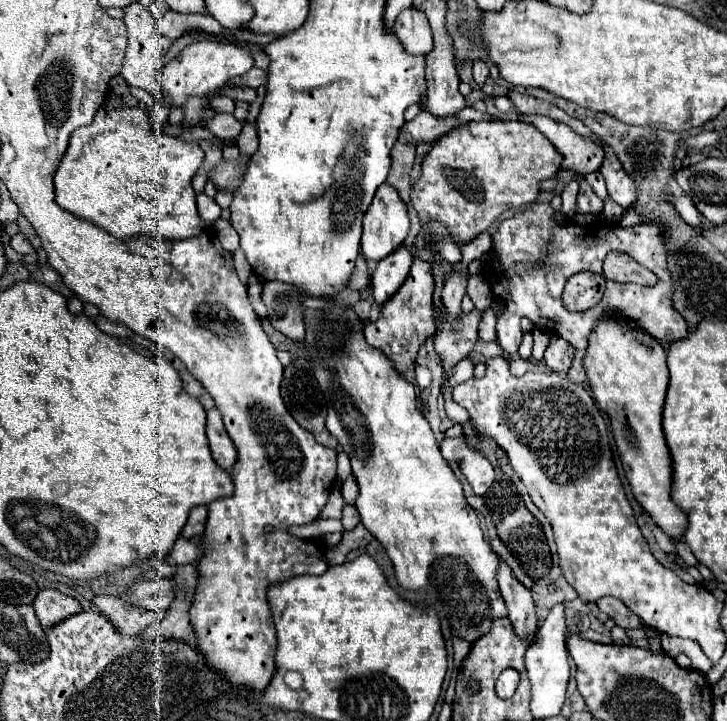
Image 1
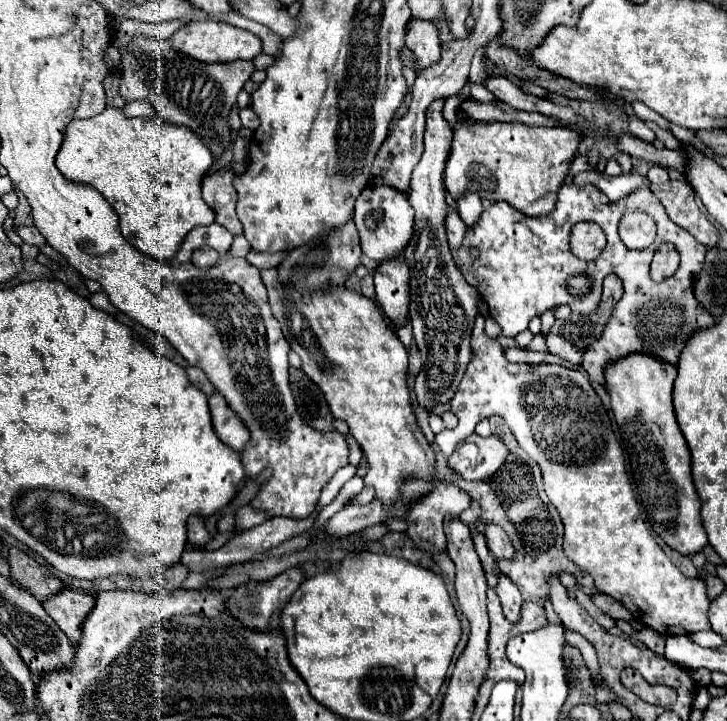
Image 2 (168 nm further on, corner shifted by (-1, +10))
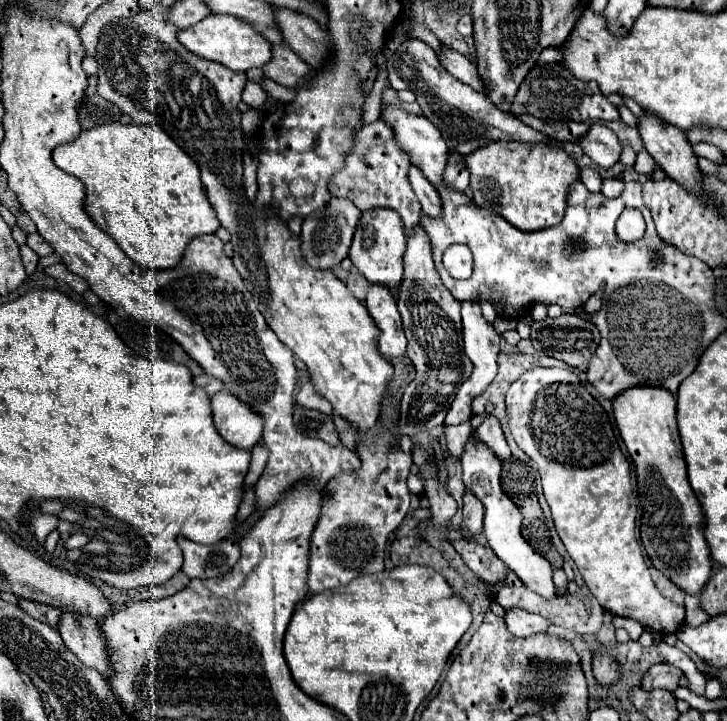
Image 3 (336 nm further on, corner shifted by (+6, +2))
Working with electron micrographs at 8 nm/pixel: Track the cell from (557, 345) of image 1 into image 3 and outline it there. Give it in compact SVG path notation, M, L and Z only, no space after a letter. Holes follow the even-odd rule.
M562 315L558 319L546 317L544 321L534 321L530 341L540 353L554 357L558 361L564 361L564 363L568 363L568 365L572 365L580 371L586 371L588 361L590 361L590 357L594 355L594 351L600 343L600 331L594 323L584 321L584 319L576 319L576 317L572 319L570 315Z

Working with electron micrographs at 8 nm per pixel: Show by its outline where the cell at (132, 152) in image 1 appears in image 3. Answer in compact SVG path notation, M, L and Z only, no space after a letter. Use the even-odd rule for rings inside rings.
M120 121L98 125L82 131L74 141L58 145L52 151L52 159L58 169L84 183L86 211L92 215L96 225L108 231L120 249L138 265L150 269L170 269L178 265L188 241L194 235L216 233L220 227L216 211L200 185L202 181L196 161L156 125L122 125Z

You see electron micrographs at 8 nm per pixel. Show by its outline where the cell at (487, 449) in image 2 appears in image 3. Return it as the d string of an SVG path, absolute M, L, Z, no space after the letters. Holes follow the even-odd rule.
M488 417L474 433L476 433L474 439L484 441L484 445L490 447L502 461L511 457L510 447L502 435L502 429L500 429L500 423L496 417Z

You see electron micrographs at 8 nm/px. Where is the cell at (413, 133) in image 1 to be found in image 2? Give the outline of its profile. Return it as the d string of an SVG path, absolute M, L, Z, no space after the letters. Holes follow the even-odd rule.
M465 101L463 109L475 117L477 121L511 121L511 123L523 123L523 125L559 125L553 117L541 115L541 113L527 113L521 109L515 109L511 105L503 105L503 101L493 101L493 103L481 103L481 101Z

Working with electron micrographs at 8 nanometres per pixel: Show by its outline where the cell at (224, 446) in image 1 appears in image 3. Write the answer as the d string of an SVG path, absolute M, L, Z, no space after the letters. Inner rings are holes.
M224 389L212 397L212 417L214 427L226 443L250 451L260 441L260 417L256 417L246 405L240 405L236 397L224 393Z

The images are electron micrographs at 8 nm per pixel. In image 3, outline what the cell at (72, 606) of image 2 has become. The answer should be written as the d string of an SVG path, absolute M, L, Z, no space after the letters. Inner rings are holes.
M62 613L58 621L58 631L64 645L90 669L96 669L102 677L110 673L108 653L104 639L100 637L98 619L78 613Z

